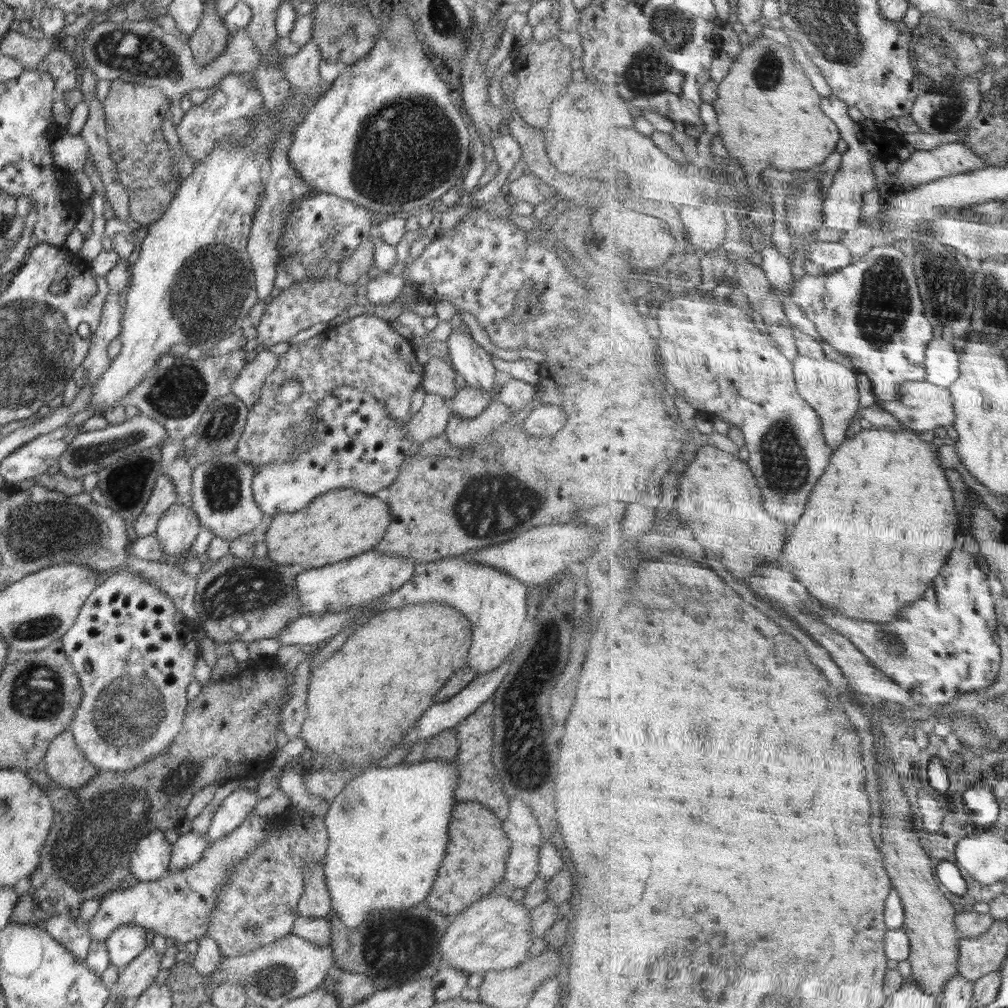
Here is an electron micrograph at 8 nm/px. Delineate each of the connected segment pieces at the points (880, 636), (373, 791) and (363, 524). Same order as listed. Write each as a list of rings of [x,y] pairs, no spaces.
[[[958,546],[927,597],[903,608],[897,621],[887,623],[852,618],[833,611],[813,597],[791,569],[782,570],[774,562],[761,564],[752,583],[791,609],[809,608],[817,612],[822,621],[847,636],[878,668],[902,684],[914,700],[925,702],[928,707],[938,707],[966,693],[983,692],[996,684],[1002,670],[1002,648],[996,643],[998,598],[990,592],[988,575],[978,564],[975,554]]]
[[[452,761],[370,767],[352,778],[329,803],[323,818],[329,843],[322,870],[331,912],[346,928],[354,930],[358,924],[364,924],[372,912],[398,911],[424,902],[446,853],[448,824],[456,803],[454,793],[458,781],[459,772]]]
[[[355,489],[332,490],[320,495],[318,500],[312,500],[312,504],[308,504],[300,512],[275,515],[270,526],[261,535],[268,547],[267,558],[275,563],[301,565],[308,569],[320,568],[374,549],[383,539],[390,520],[389,506],[383,495],[370,495]]]

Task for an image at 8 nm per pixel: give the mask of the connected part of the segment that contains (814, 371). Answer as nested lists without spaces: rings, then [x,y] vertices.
[[[798,354],[798,358],[793,360],[794,370],[796,370],[796,386],[798,392],[804,399],[816,408],[822,417],[824,424],[824,438],[830,448],[837,451],[849,440],[848,428],[856,414],[861,413],[860,406],[860,386],[858,386],[857,370],[850,370],[846,366],[846,361],[837,362],[826,357],[817,359],[813,356]]]

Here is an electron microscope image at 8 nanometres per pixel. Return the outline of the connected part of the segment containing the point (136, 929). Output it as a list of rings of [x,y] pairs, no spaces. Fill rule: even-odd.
[[[122,924],[105,940],[111,963],[124,970],[147,946],[146,929],[136,924]]]

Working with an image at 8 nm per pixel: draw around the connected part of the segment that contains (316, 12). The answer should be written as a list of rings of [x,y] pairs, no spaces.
[[[318,1],[311,15],[314,17],[314,43],[320,49],[321,58],[328,62],[352,65],[364,58],[380,38],[380,20],[368,8],[364,10],[356,3]]]

